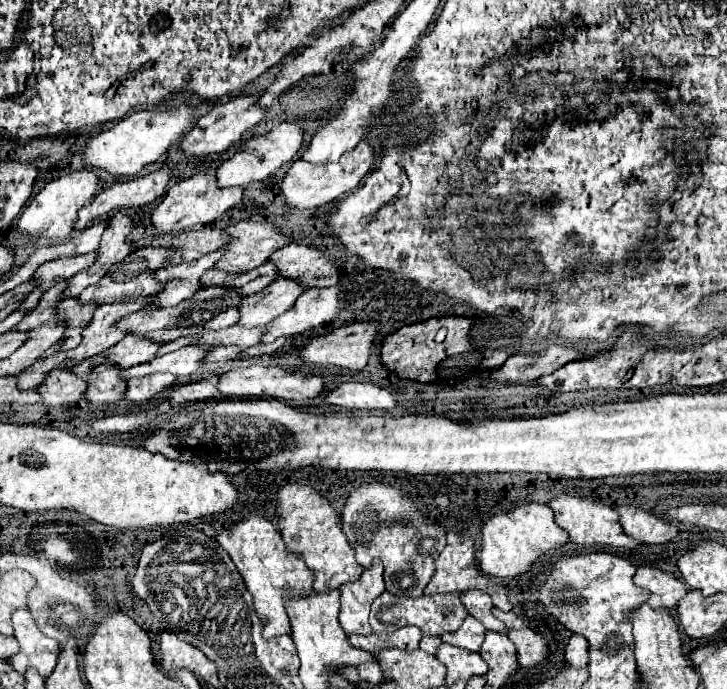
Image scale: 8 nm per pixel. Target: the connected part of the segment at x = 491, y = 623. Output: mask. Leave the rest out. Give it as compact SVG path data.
M469 590L461 596L461 602L465 604L465 608L469 610L469 614L473 618L477 618L477 620L481 620L481 624L485 624L487 630L493 630L493 632L499 632L499 634L509 632L509 628L491 614L493 602L491 602L489 594L485 594L481 590Z

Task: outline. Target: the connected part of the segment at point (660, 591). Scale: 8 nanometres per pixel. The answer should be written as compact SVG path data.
M651 566L637 568L635 584L645 588L651 594L647 604L657 610L659 608L665 608L665 610L675 608L677 602L687 594L687 588L681 580L677 580L675 576L665 574L657 568L651 568Z

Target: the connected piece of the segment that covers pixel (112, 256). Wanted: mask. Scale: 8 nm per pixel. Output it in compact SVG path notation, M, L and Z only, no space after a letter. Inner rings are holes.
M121 212L111 216L101 236L101 244L97 248L97 260L87 270L81 270L69 280L67 288L61 294L61 300L79 296L81 290L85 290L91 284L97 284L113 264L121 262L131 252L131 242L127 240L127 234L131 230L133 220L129 216L123 216Z

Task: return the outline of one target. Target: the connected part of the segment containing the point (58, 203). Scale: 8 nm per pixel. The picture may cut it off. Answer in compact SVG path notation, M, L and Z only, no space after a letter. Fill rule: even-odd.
M89 168L69 172L53 182L47 182L41 188L41 192L21 212L21 216L17 220L17 230L31 238L41 236L41 238L49 238L55 242L69 238L69 234L73 230L73 222L77 220L79 208L83 208L87 202L91 202L91 198L97 194L97 188L99 188L99 176L95 176L95 172Z

